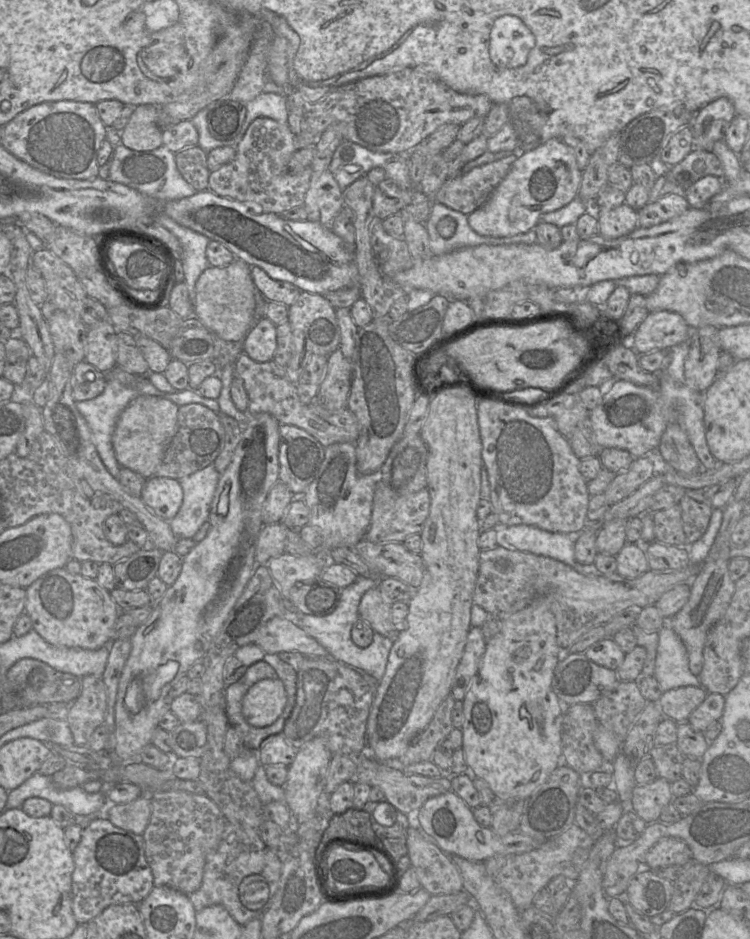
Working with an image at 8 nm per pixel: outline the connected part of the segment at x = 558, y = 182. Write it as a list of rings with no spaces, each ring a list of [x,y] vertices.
[[[559,138],[550,139],[529,151],[520,151],[507,175],[489,199],[468,215],[469,226],[482,236],[509,237],[526,233],[535,228],[542,214],[564,207],[578,195],[582,172],[577,165],[573,150]]]

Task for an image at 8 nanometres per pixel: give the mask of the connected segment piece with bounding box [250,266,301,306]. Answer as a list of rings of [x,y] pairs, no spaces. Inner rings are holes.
[[[250,266],[252,279],[256,289],[267,301],[290,306],[295,302],[301,290],[287,281],[272,279],[263,269],[258,266]]]

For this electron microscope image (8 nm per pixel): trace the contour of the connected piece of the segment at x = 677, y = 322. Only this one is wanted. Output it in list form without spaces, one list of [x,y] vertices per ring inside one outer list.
[[[651,312],[629,338],[630,347],[639,355],[667,350],[689,342],[692,328],[677,312]]]

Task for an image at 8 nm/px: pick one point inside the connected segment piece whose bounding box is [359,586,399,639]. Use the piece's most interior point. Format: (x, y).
(373, 608)

